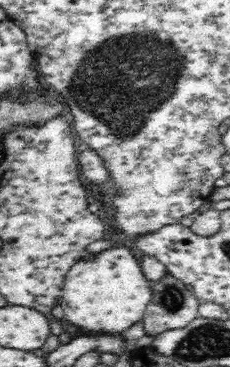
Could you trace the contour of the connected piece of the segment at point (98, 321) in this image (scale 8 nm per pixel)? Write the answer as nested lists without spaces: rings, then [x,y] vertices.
[[[116,245],[91,253],[79,259],[64,279],[60,297],[64,318],[85,333],[117,335],[138,321],[142,321],[145,309],[152,300],[152,283],[143,275],[142,265],[133,252],[124,245]]]

